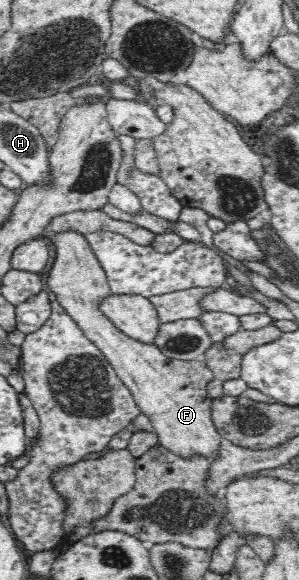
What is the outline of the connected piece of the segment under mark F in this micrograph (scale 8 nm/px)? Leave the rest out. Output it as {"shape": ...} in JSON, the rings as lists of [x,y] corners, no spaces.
{"shape":[[[68,229],[48,239],[54,245],[56,257],[48,273],[47,286],[85,336],[106,356],[116,375],[130,390],[141,414],[152,423],[159,443],[180,457],[203,455],[208,462],[214,460],[216,449],[220,449],[224,439],[212,420],[213,399],[206,390],[215,378],[214,372],[202,358],[188,361],[170,358],[154,344],[132,339],[114,327],[98,308],[98,303],[113,291],[85,234]]]}

